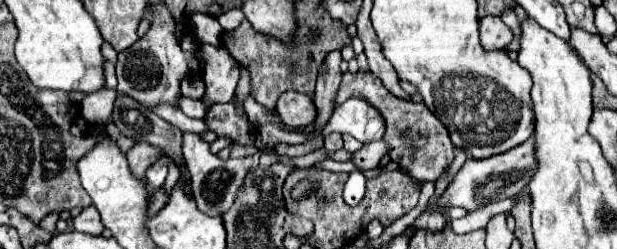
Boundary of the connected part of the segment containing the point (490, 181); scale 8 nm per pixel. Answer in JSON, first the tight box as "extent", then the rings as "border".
{"extent":[439,137,537,213],"border":[[[531,137],[529,141],[521,143],[519,147],[513,147],[511,151],[505,151],[501,155],[493,155],[493,157],[487,157],[487,159],[467,159],[467,163],[455,175],[453,183],[443,193],[443,197],[439,201],[439,211],[443,213],[445,205],[475,211],[475,209],[479,209],[479,207],[483,207],[491,201],[515,197],[517,191],[527,187],[529,179],[533,177],[533,173],[537,169],[537,163],[535,163],[535,157],[533,157],[533,143],[535,143],[533,139],[535,137]]]}

